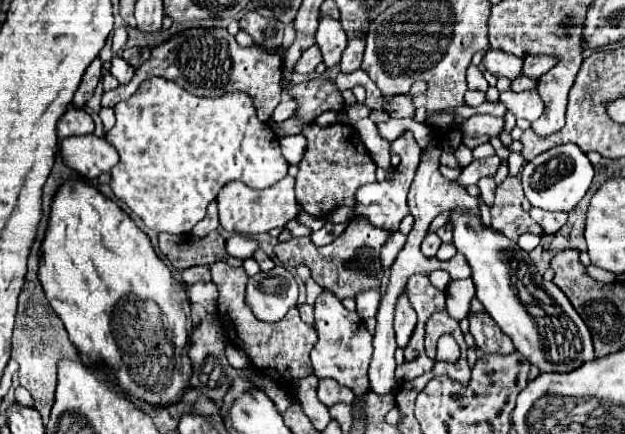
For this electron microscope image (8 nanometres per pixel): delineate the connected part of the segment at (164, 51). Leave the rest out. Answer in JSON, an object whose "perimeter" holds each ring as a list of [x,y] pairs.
{"perimeter":[[[189,29],[155,47],[151,57],[135,71],[129,85],[119,85],[117,89],[103,93],[101,107],[115,107],[119,101],[129,99],[143,81],[163,77],[199,97],[219,97],[227,91],[243,91],[253,99],[259,121],[267,123],[273,109],[281,103],[281,73],[281,55],[269,55],[261,47],[243,49],[237,45],[235,37],[227,33],[227,29]]]}

